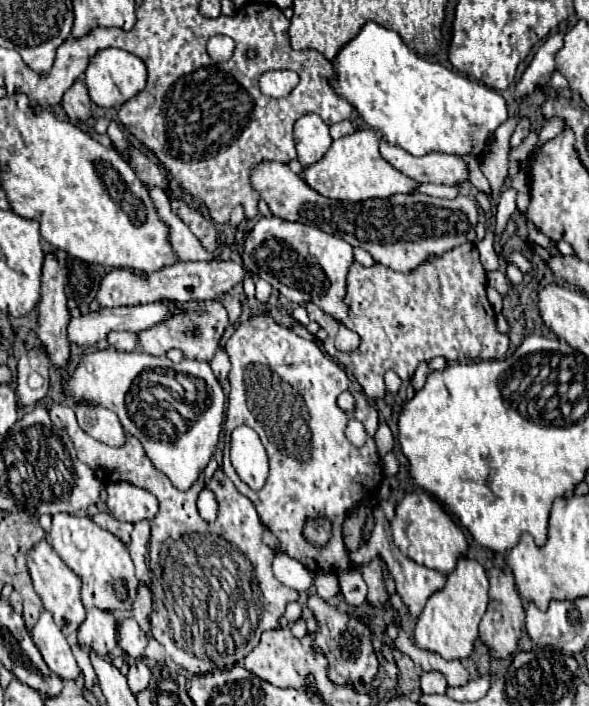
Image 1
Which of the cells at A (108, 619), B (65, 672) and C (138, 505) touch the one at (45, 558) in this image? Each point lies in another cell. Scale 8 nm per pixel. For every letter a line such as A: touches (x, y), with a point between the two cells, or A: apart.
A: touches (81, 623)
B: touches (55, 622)
C: apart

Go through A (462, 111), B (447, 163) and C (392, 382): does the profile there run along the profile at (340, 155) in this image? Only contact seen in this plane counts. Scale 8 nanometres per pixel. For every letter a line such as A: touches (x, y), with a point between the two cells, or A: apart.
A: touches (375, 129)
B: touches (393, 165)
C: apart

